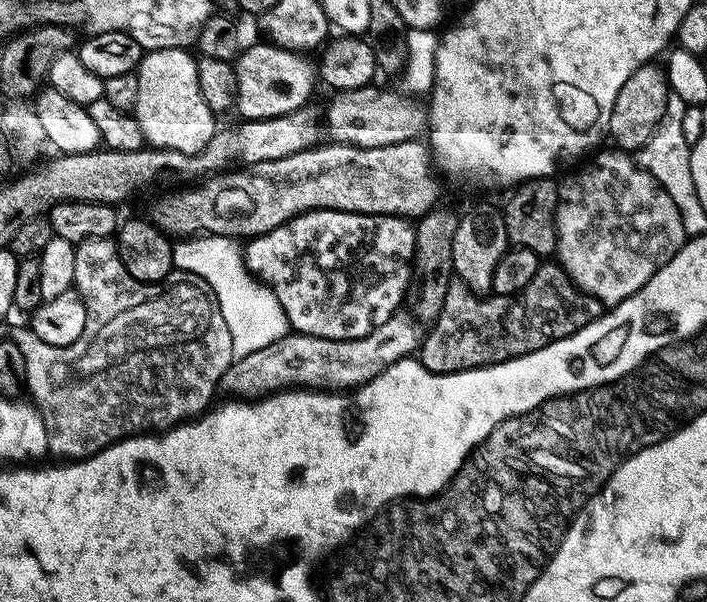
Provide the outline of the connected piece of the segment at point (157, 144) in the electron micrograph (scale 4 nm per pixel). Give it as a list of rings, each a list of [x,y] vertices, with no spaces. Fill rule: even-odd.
[[[171,48],[170,50],[145,51],[140,57],[140,66],[136,69],[138,78],[138,102],[134,109],[134,115],[138,126],[142,126],[142,134],[145,141],[151,147],[176,150],[182,154],[194,154],[210,142],[210,138],[218,131],[217,117],[206,106],[202,99],[202,90],[198,86],[198,60],[191,51],[183,48]]]

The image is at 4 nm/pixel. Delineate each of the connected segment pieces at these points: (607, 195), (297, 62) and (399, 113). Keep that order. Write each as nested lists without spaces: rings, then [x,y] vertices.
[[[611,151],[597,160],[589,159],[581,172],[572,172],[559,181],[556,207],[555,255],[560,256],[559,267],[583,292],[598,298],[605,306],[618,305],[642,290],[656,271],[674,258],[686,239],[682,218],[670,194],[648,172],[641,171],[631,155]]]
[[[271,42],[249,43],[234,62],[238,78],[238,94],[235,111],[241,112],[243,119],[262,120],[290,114],[313,99],[312,87],[318,84],[318,72],[308,61],[307,55],[287,52]]]
[[[376,87],[338,92],[331,97],[332,105],[329,103],[326,108],[326,128],[335,143],[357,144],[360,148],[390,146],[417,139],[420,131],[428,128],[428,110],[423,99],[403,96],[400,92],[383,92]]]

